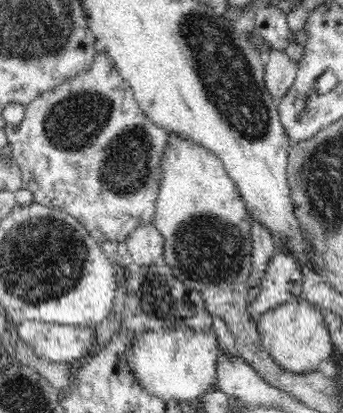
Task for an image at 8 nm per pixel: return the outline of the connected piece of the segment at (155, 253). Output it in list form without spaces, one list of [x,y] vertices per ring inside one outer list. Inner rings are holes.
[[[151,223],[132,231],[125,243],[135,266],[150,266],[162,262],[164,237]]]

